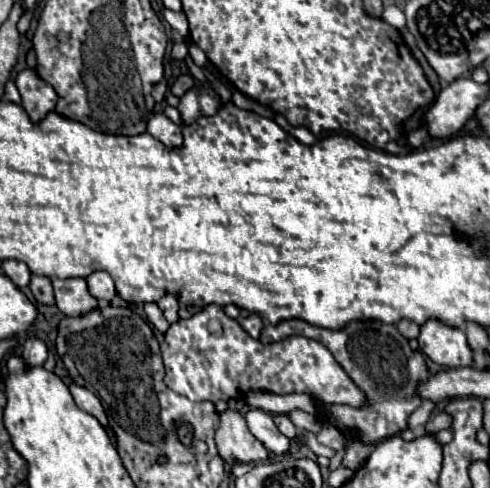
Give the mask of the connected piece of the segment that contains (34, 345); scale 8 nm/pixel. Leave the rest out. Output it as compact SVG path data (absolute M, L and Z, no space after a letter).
M28 337L26 343L24 343L24 349L22 349L22 355L26 359L26 365L28 367L36 367L36 365L42 365L48 357L48 349L46 349L46 343L40 339L40 337Z

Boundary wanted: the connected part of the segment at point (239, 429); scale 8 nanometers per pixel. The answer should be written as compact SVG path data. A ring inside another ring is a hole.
M232 409L220 413L220 425L216 429L216 447L224 463L250 463L268 459L266 447L248 431L246 419Z

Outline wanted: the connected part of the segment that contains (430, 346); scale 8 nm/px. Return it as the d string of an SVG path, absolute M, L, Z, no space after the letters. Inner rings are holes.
M428 319L418 335L420 351L442 367L468 367L472 351L462 329L454 329L438 319Z

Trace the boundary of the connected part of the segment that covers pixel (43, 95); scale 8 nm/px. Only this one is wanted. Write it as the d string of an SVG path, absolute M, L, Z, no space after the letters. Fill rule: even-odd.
M24 69L16 77L16 87L22 95L22 107L30 115L32 121L40 121L56 107L58 95L52 85L42 81L42 77L34 69Z

